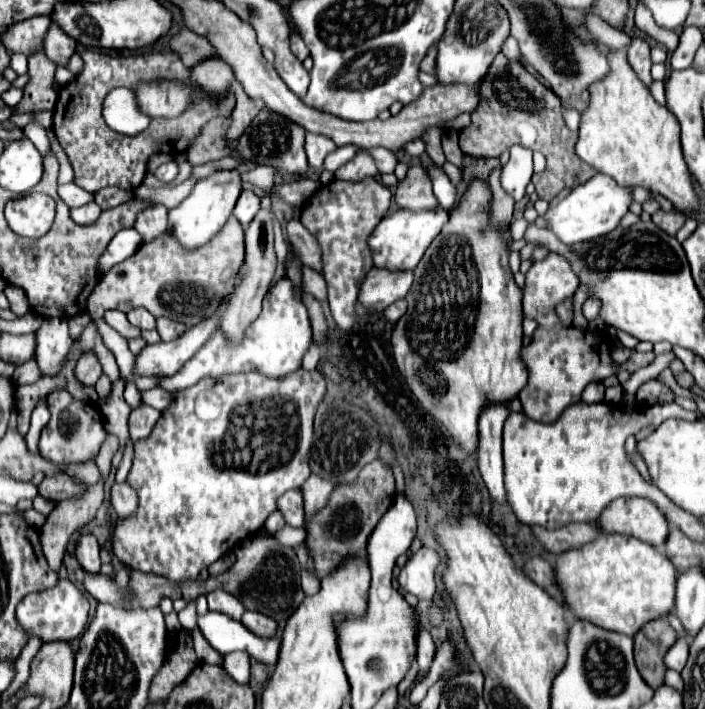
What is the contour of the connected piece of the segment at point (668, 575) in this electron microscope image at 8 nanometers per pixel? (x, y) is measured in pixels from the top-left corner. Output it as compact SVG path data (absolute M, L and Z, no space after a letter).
M602 534L602 538L596 538L594 542L590 542L590 546L580 546L578 550L560 554L556 560L556 578L566 608L576 618L586 618L596 626L620 634L624 632L626 636L634 636L644 624L664 618L674 610L676 576L678 570L664 552L658 552L650 544L628 534Z

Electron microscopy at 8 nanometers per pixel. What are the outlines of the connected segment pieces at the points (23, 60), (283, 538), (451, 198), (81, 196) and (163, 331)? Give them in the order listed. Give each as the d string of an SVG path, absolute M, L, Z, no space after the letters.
M12 54L10 68L12 68L16 74L26 74L26 72L28 72L28 58L26 58L24 54Z
M284 526L280 532L274 534L280 542L284 542L284 546L298 546L304 544L306 540L306 530L304 528L292 528L292 526Z
M428 168L428 174L432 178L434 184L434 196L440 202L440 206L444 210L452 210L454 202L456 202L456 188L452 186L450 178L446 176L446 172L442 168Z
M66 184L66 186L60 186L58 188L58 194L60 198L68 204L68 208L78 208L78 206L84 206L88 202L94 200L94 196L82 188L78 188L76 184Z
M158 318L156 322L158 322L156 330L158 330L158 334L160 334L162 342L176 340L176 338L178 338L178 336L182 336L182 334L184 334L184 330L186 330L186 326L184 326L184 324L180 324L180 322L172 322L172 320L168 320L168 318Z

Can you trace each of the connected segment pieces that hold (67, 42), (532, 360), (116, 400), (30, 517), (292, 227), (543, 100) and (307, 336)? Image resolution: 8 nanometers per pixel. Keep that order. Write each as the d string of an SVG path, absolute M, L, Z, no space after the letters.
M56 22L50 24L50 30L44 38L44 50L46 56L56 62L56 64L64 64L76 50L76 40L70 38Z
M550 252L546 260L534 262L526 274L524 316L536 320L538 330L534 340L522 352L530 370L530 382L522 390L520 402L524 406L524 414L532 420L556 422L568 406L580 402L580 394L588 384L602 382L618 372L618 362L612 358L612 342L602 338L594 344L594 338L584 338L586 332L582 328L564 326L560 316L554 312L554 306L572 298L578 286L580 278L572 270L570 262L554 252Z
M116 380L112 384L110 396L108 398L100 398L100 412L104 416L104 424L108 434L114 434L120 440L120 448L112 458L112 468L118 468L120 458L122 458L122 450L130 438L128 434L128 414L130 414L130 406L124 402L122 398L124 392L124 382Z
M34 508L23 511L22 516L26 518L26 522L28 522L30 526L34 526L36 529L40 529L46 520L46 518Z
M300 220L288 222L288 238L292 244L292 250L298 252L304 266L312 268L314 272L322 274L322 250L318 240L300 224Z
M500 52L480 84L480 104L472 112L472 126L460 132L460 148L466 156L498 158L502 150L512 144L542 152L546 156L546 172L536 174L532 182L544 200L556 198L564 186L578 186L594 176L594 170L584 166L574 154L578 136L568 130L558 96L520 62L508 60L504 52Z
M282 278L264 298L264 308L262 314L256 318L256 322L250 324L246 338L240 346L228 346L224 340L224 334L218 330L214 338L210 338L210 344L206 344L178 374L174 376L158 376L158 386L176 392L184 390L192 384L196 384L204 376L224 376L232 372L260 372L270 378L284 378L298 370L302 366L304 354L310 350L312 344L312 328L310 328L310 318L304 308L304 304L296 298L294 286L288 278Z

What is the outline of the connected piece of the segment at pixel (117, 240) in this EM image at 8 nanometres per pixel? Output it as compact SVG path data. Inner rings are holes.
M134 228L130 230L120 230L108 244L108 248L102 252L100 260L98 260L98 268L100 274L106 274L112 266L124 262L126 258L130 258L142 242L138 242L138 232Z

